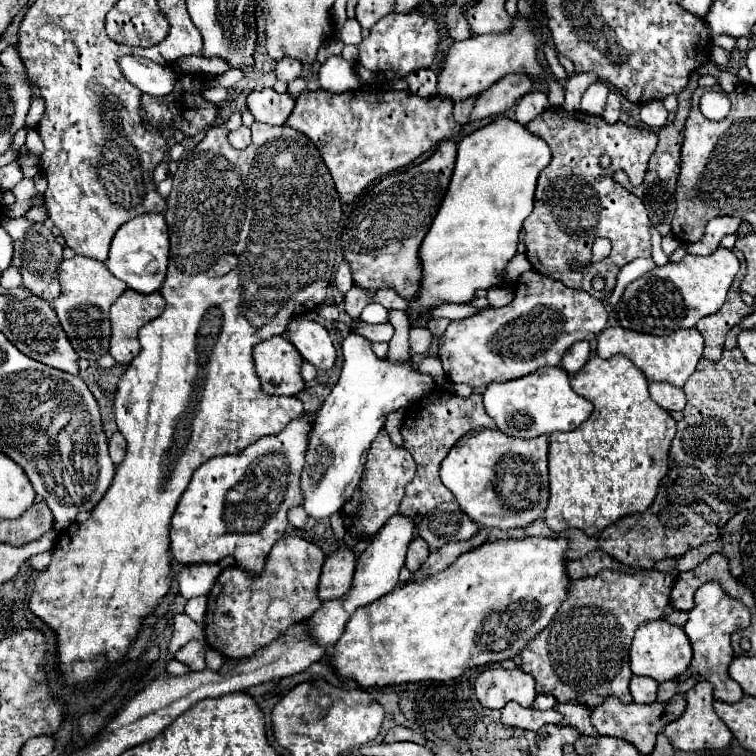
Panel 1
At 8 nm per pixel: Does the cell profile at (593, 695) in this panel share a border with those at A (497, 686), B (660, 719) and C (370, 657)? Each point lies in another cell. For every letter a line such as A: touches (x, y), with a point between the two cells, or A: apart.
A: touches (529, 675)
B: touches (612, 696)
C: touches (550, 621)

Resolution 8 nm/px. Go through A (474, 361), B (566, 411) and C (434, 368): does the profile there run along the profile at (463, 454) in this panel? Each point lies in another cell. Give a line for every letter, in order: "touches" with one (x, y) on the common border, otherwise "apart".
A: apart
B: touches (520, 437)
C: apart

